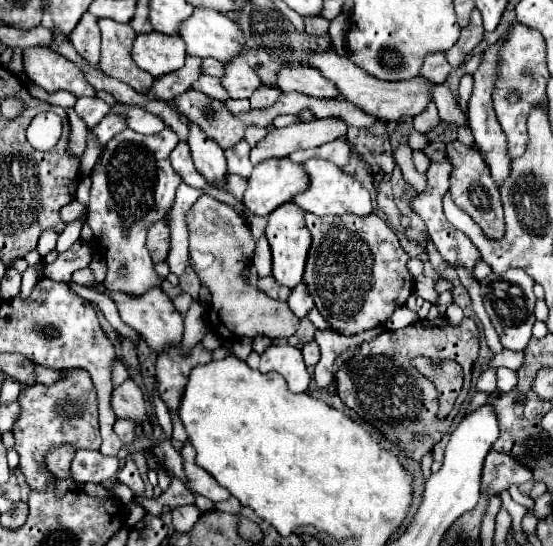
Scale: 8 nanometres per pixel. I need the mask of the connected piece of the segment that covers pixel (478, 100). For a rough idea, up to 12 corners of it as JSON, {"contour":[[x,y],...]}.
{"contour":[[495,45],[473,73],[469,127],[499,187],[511,173],[507,137],[499,129],[491,89]]}

